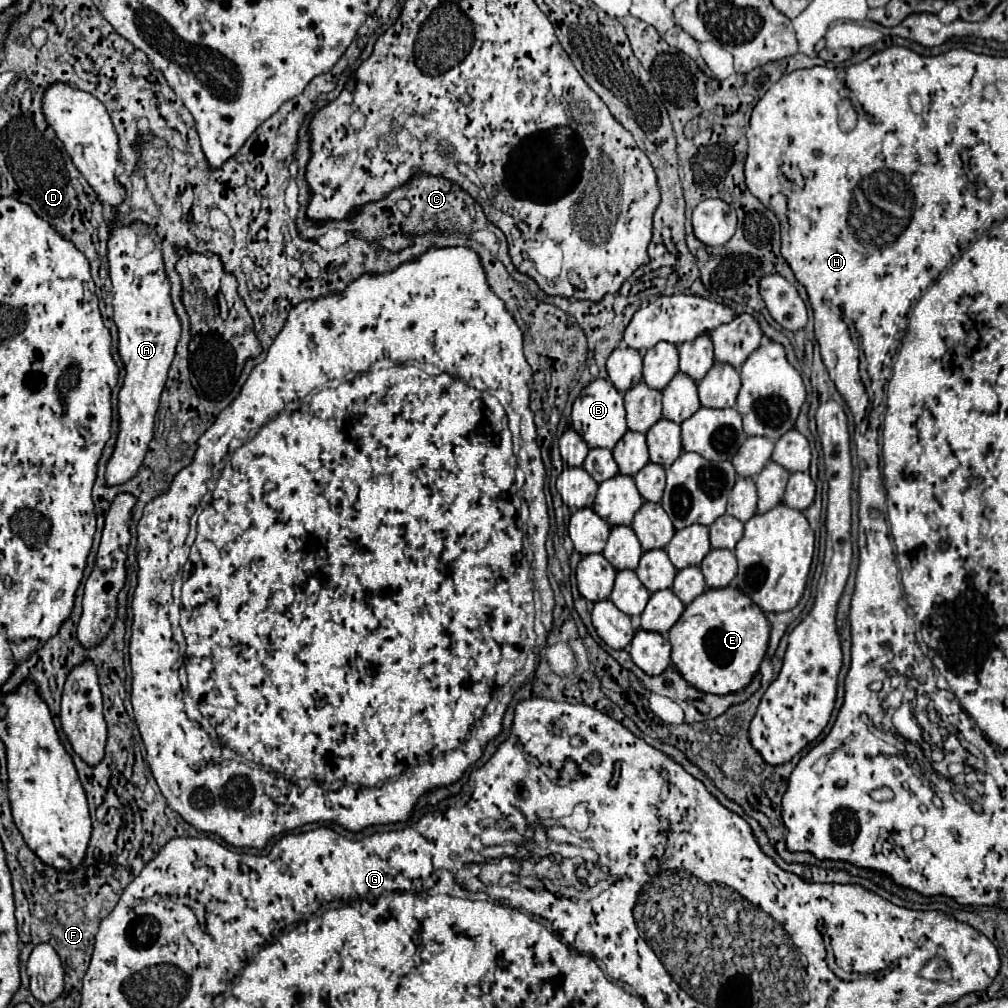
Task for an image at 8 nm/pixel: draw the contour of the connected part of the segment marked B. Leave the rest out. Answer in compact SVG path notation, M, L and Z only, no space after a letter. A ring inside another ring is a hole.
M594 379L588 383L572 405L572 427L582 435L590 447L612 449L618 439L628 431L624 415L624 395L608 379Z

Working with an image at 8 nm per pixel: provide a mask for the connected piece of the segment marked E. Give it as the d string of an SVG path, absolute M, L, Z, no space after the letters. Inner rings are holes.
M736 587L706 589L670 629L672 663L680 675L704 693L726 695L744 689L756 675L768 647L770 623L762 609Z

